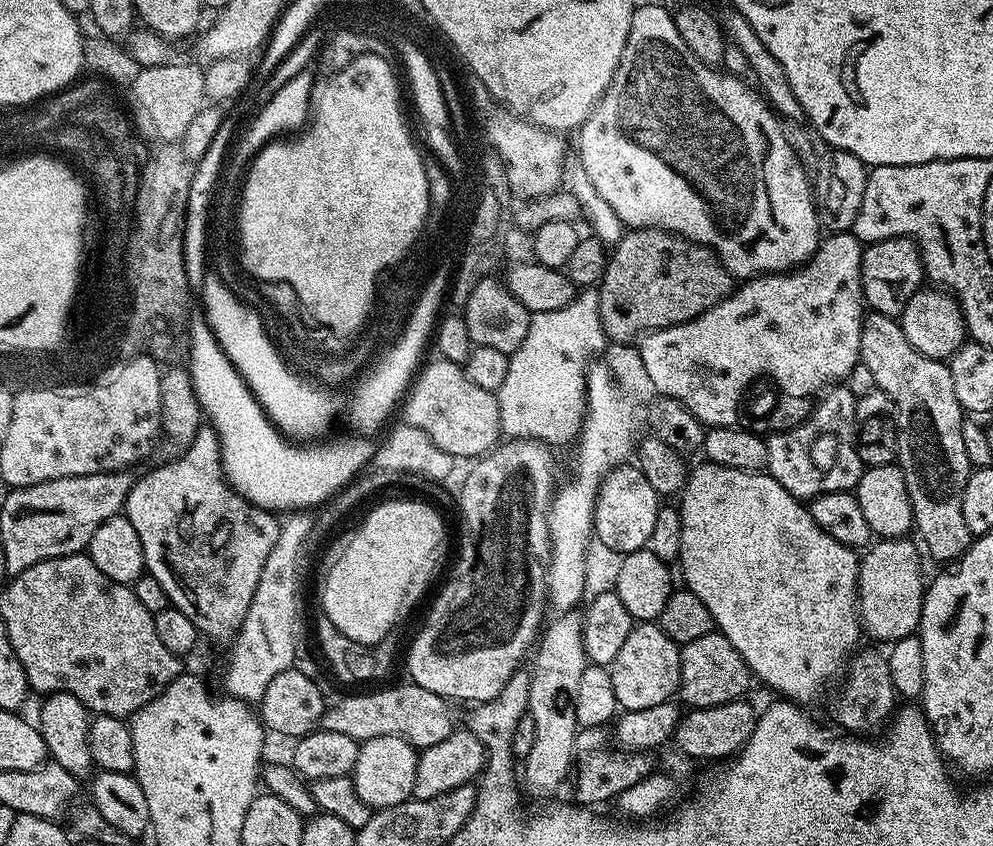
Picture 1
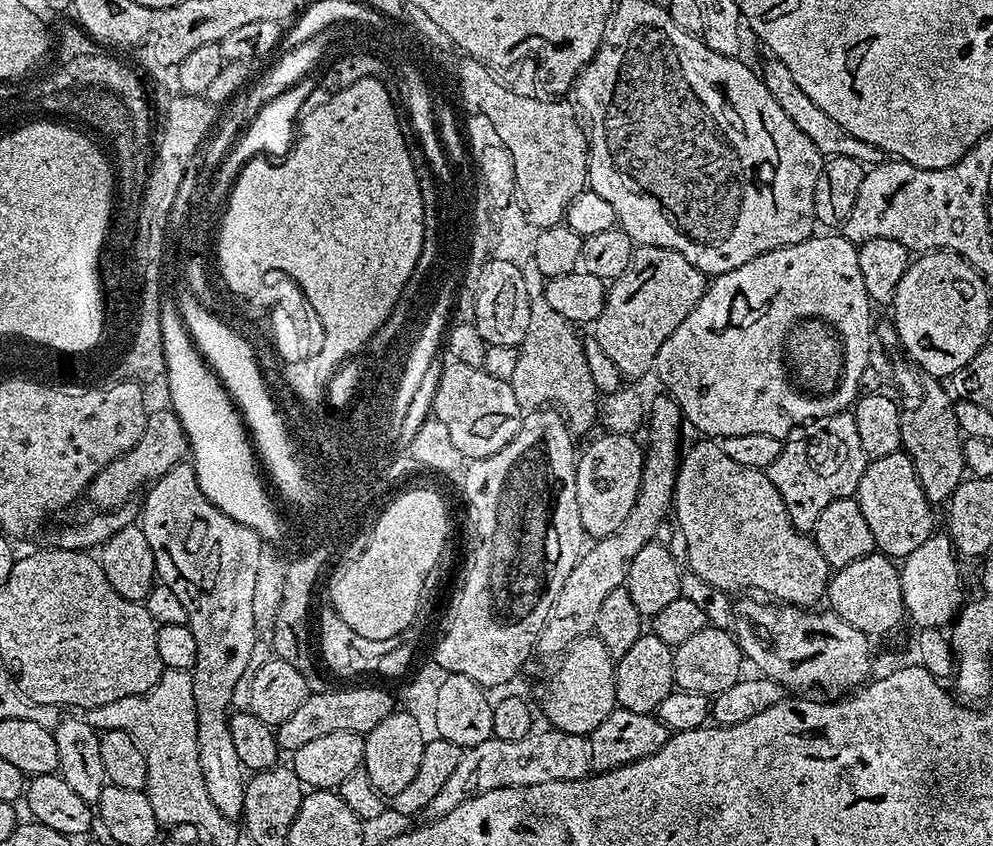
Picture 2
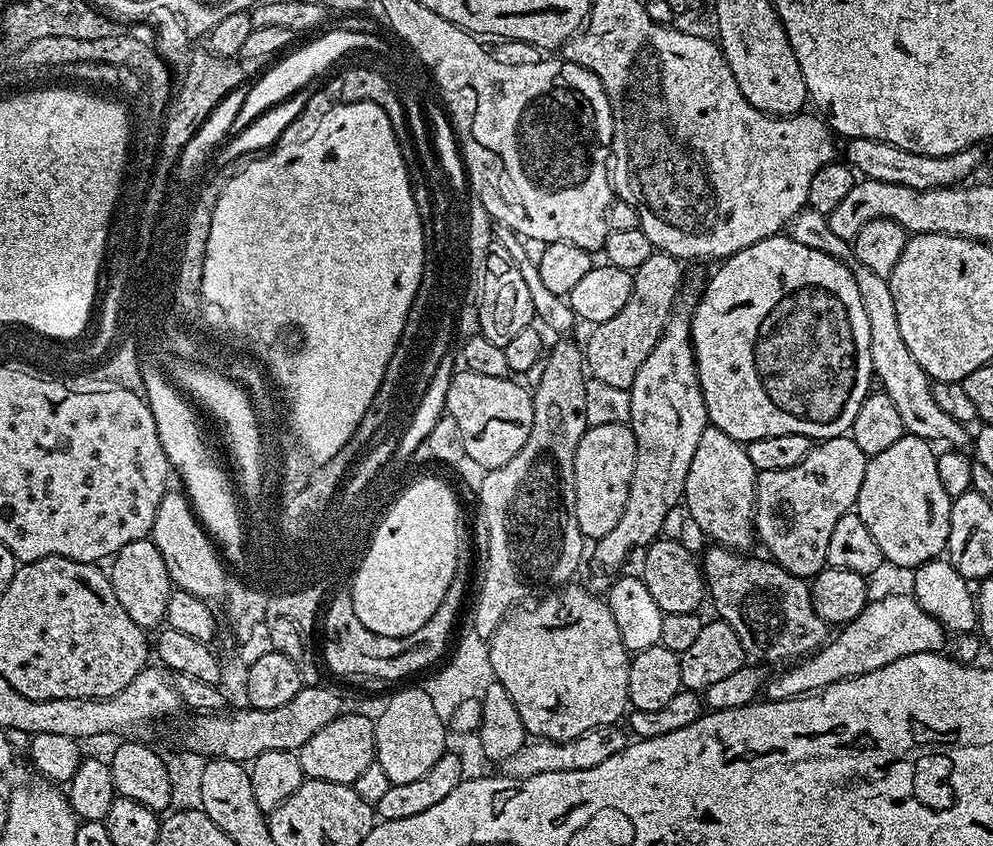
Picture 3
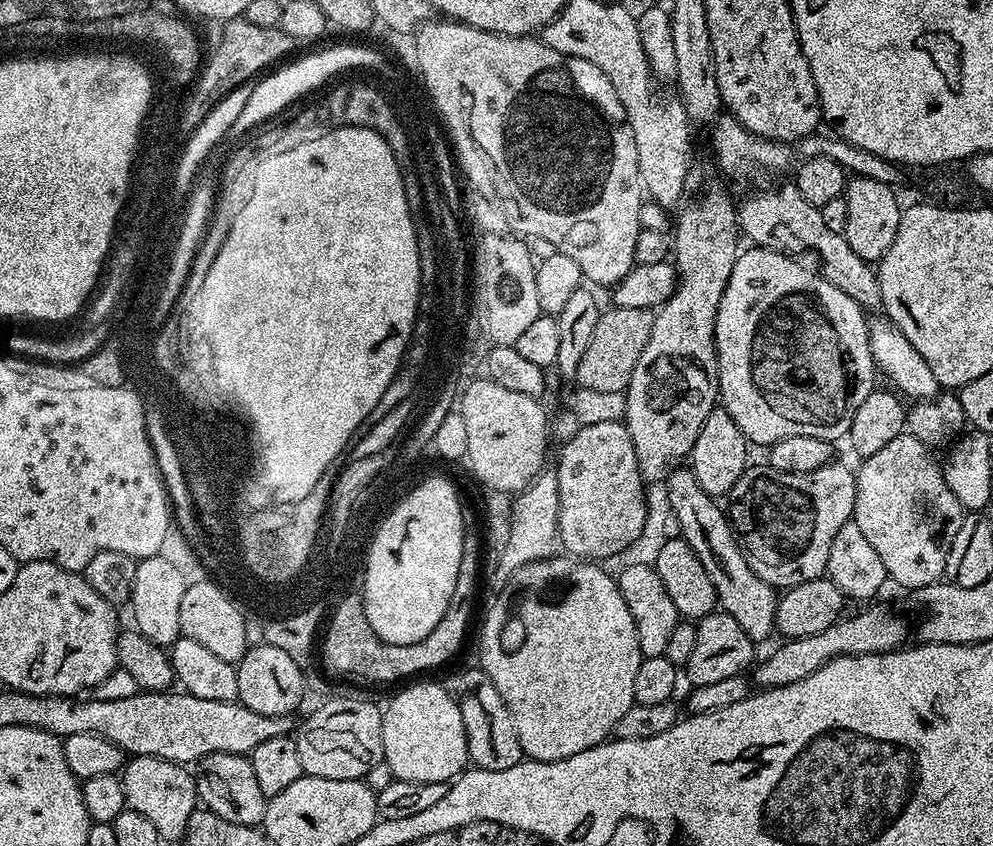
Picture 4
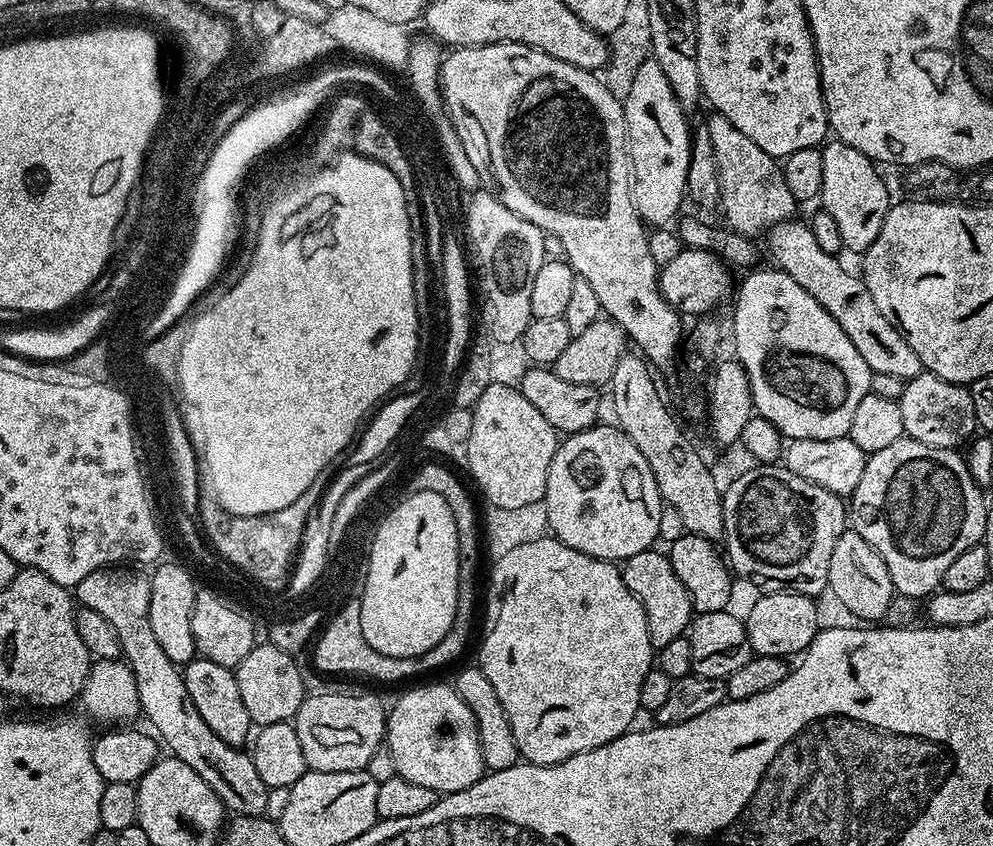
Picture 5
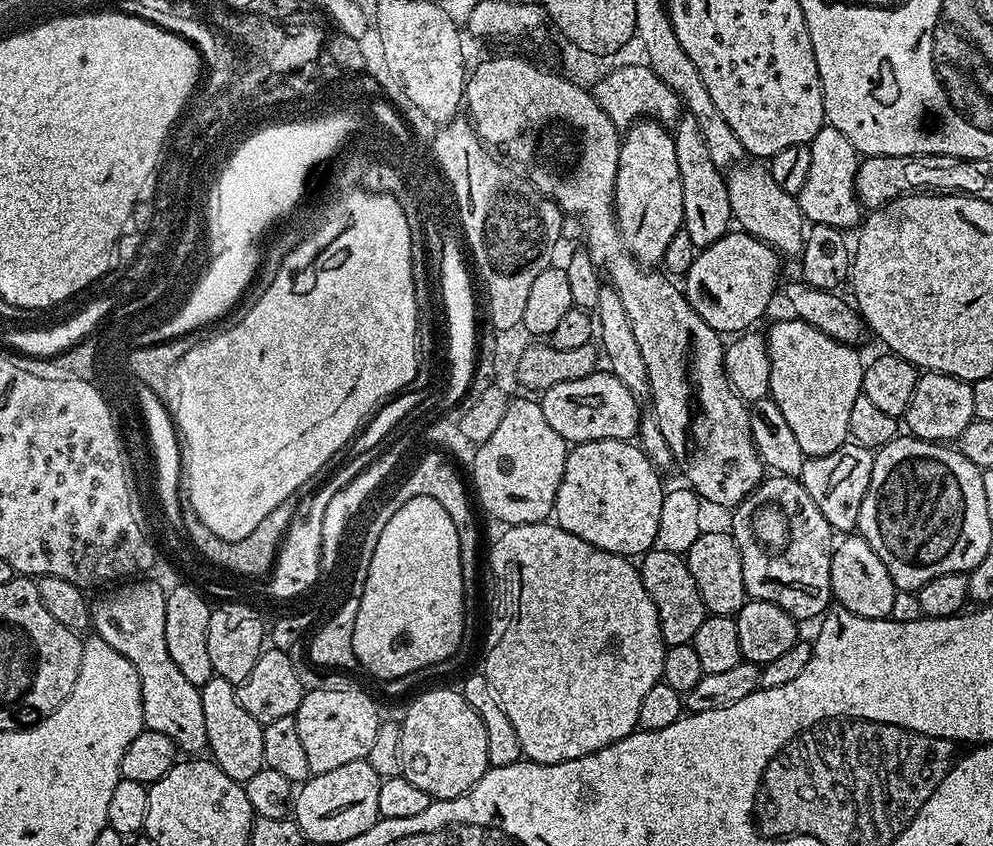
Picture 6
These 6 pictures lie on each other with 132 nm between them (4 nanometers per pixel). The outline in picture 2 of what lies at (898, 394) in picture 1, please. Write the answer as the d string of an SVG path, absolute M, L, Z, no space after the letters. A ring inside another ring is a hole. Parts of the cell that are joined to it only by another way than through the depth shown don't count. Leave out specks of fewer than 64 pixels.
M929 383L920 399L901 413L901 447L912 460L916 476L919 479L929 501L933 504L947 501L953 491L965 477L964 449L962 433L957 424L955 405L949 391L936 384Z

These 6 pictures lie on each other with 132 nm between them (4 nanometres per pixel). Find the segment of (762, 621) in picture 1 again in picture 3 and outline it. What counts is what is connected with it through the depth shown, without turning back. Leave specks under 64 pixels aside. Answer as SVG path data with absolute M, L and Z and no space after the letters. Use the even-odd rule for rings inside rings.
M711 426L702 430L702 438L698 438L698 450L694 450L694 459L690 462L690 474L686 474L682 501L691 523L696 523L717 545L733 550L751 549L748 547L754 544L752 513L756 510L757 475L756 467L750 462L748 449L741 441Z

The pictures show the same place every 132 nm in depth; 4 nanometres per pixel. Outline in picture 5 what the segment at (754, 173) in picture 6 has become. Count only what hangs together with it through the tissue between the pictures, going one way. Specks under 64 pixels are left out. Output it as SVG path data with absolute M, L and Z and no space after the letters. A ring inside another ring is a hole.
M800 218L783 220L766 233L768 252L772 255L771 263L781 272L790 274L838 326L842 326L846 338L854 342L854 350L862 354L862 362L870 366L870 370L878 374L894 374L894 378L909 381L922 371L918 354L906 342L903 332L878 310L874 298L870 298L870 290L866 290L863 279L859 275L851 276L842 265L836 261L837 257L830 252L824 252L822 246L814 239L811 223L800 221Z

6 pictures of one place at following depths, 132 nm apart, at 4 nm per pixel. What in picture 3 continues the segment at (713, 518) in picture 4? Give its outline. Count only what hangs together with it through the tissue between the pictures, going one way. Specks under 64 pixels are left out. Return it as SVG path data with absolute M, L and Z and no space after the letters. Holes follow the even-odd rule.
M712 546L705 556L702 556L702 571L704 574L704 582L706 585L707 595L710 597L710 604L716 607L715 615L719 619L725 620L729 626L734 630L734 634L738 634L738 642L742 642L745 653L749 657L752 656L753 661L764 662L760 660L788 660L791 656L796 656L794 658L804 658L809 654L816 651L817 648L821 647L829 639L830 628L829 625L825 624L822 618L818 618L818 614L814 610L812 605L812 590L807 579L790 574L782 566L778 566L775 562L769 562L767 559L759 560L756 556L748 556L752 554L741 554L739 551L733 550L731 548L725 548L723 546Z

